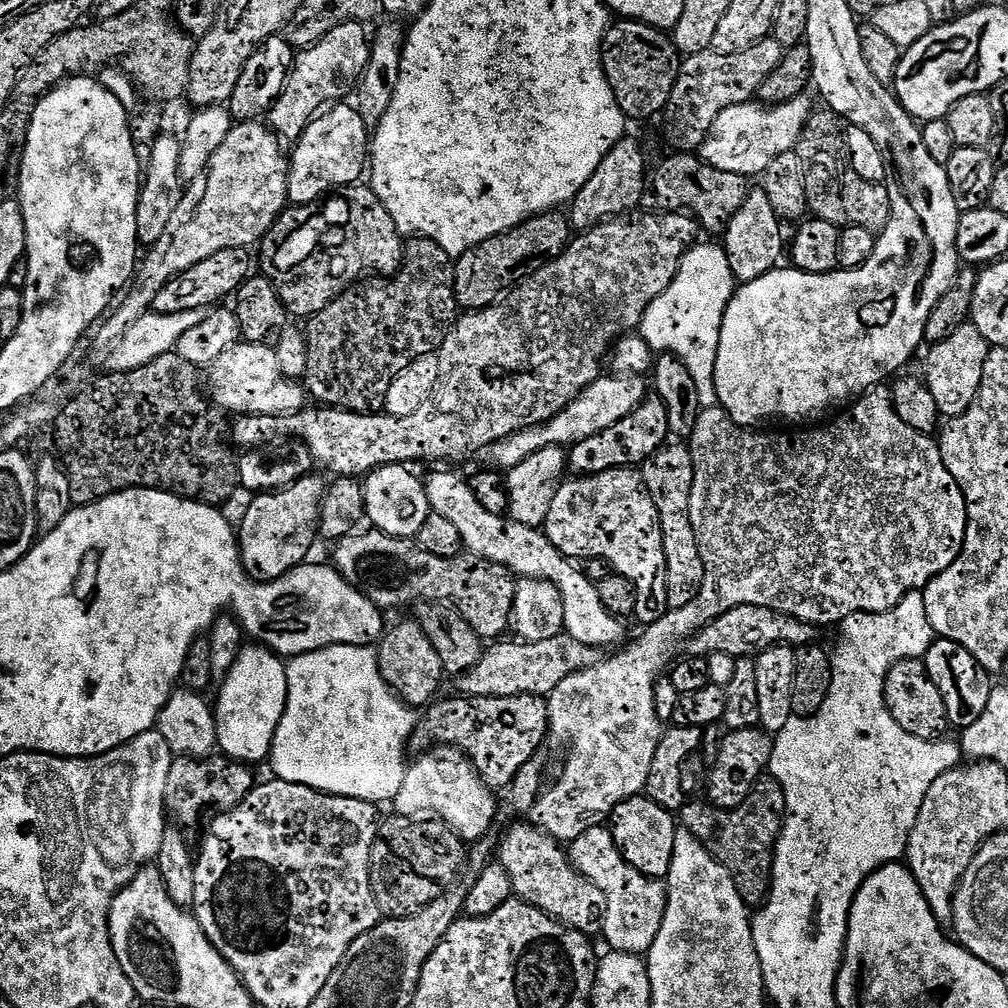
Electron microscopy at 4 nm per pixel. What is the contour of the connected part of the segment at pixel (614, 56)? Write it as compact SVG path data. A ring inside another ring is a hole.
M617 19L604 35L602 59L604 73L610 82L610 90L614 90L614 98L629 121L648 120L651 116L659 117L663 113L674 90L674 82L680 73L682 57L676 51L675 44L661 29L651 28L649 24L642 24L639 20Z

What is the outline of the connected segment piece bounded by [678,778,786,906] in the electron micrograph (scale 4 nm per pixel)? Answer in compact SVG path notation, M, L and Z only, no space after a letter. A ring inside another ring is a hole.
M761 778L750 790L746 802L737 808L716 808L714 805L701 802L689 802L678 813L683 831L694 834L711 856L734 878L738 894L742 894L744 903L759 906L768 898L772 883L772 857L776 855L776 843L780 830L784 826L786 798L778 781Z

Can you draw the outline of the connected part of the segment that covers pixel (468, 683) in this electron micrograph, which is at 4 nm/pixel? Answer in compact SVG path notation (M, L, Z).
M566 634L546 638L546 642L500 643L504 642L489 643L481 654L480 661L455 681L456 688L460 691L457 693L461 697L547 697L558 686L558 682L566 682L566 678L570 678L570 674L599 664L602 659L601 649L586 646L586 642L578 642L578 638L570 638Z

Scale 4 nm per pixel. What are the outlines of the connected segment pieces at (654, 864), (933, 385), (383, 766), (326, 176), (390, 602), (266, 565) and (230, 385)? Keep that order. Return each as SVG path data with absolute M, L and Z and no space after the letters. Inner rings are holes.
M647 795L630 796L612 811L610 831L624 861L643 876L667 877L670 858L674 858L674 838L678 820L673 813L649 800Z
M971 322L963 324L946 342L938 342L927 349L928 361L924 364L926 383L937 402L941 417L955 418L961 416L974 402L978 390L982 386L982 370L986 366L986 358L990 345Z
M331 644L329 648L291 657L286 667L286 710L278 722L270 757L270 765L276 771L273 772L275 779L310 786L332 796L369 800L377 806L383 805L383 800L395 801L408 772L404 751L410 748L412 733L418 727L418 716L382 678L377 649L372 646Z
M336 102L310 121L300 139L295 141L293 148L296 149L290 152L288 166L288 204L292 206L314 204L341 188L355 185L359 181L356 179L363 172L365 175L366 165L370 160L370 129L364 125L360 112L351 103Z
M377 530L369 531L362 533L361 536L351 534L335 541L333 548L336 549L332 552L331 563L347 584L357 588L366 598L370 598L370 602L374 602L377 608L387 610L387 608L400 608L403 604L412 606L417 602L440 601L455 608L458 614L462 614L462 618L466 618L466 622L470 622L472 629L485 641L495 641L503 637L500 635L504 631L509 631L512 599L516 593L518 580L507 568L471 554L435 557L411 539L388 536Z
M309 474L285 488L251 497L252 505L245 510L244 521L238 524L240 560L251 579L257 582L277 580L309 559L308 551L318 540L317 524L325 489L325 481L320 481L316 474Z
M241 342L230 346L230 350L218 354L218 358L208 365L206 375L211 403L228 414L289 416L291 412L301 411L306 404L305 389L282 374L275 357L275 347L267 344Z

